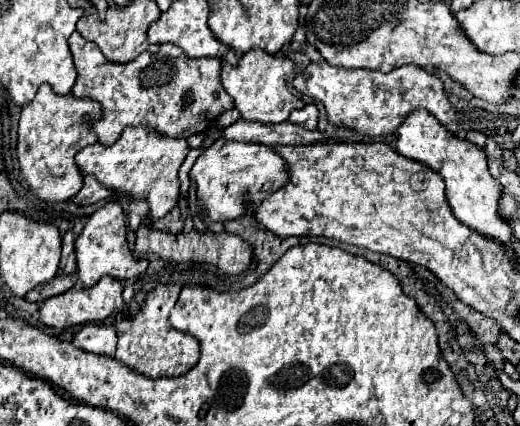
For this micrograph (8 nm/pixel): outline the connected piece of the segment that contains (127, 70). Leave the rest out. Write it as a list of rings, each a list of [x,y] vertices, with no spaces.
[[[79,32],[71,34],[69,48],[77,70],[71,94],[101,104],[101,118],[91,122],[91,130],[103,146],[115,144],[127,126],[145,126],[165,138],[189,138],[209,128],[219,114],[235,106],[221,86],[219,58],[191,60],[179,46],[161,44],[157,54],[145,52],[129,64],[115,64],[107,62],[97,44],[87,42]]]

